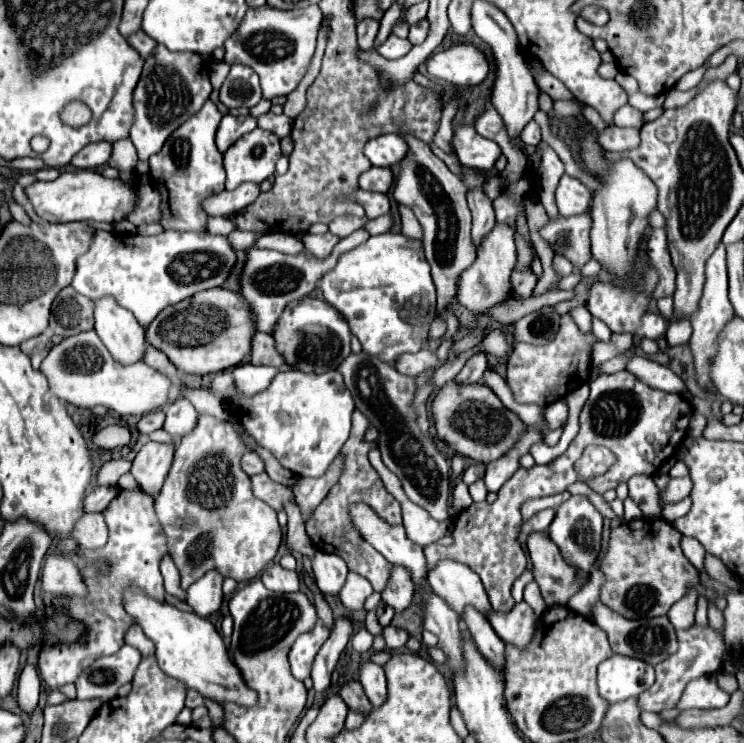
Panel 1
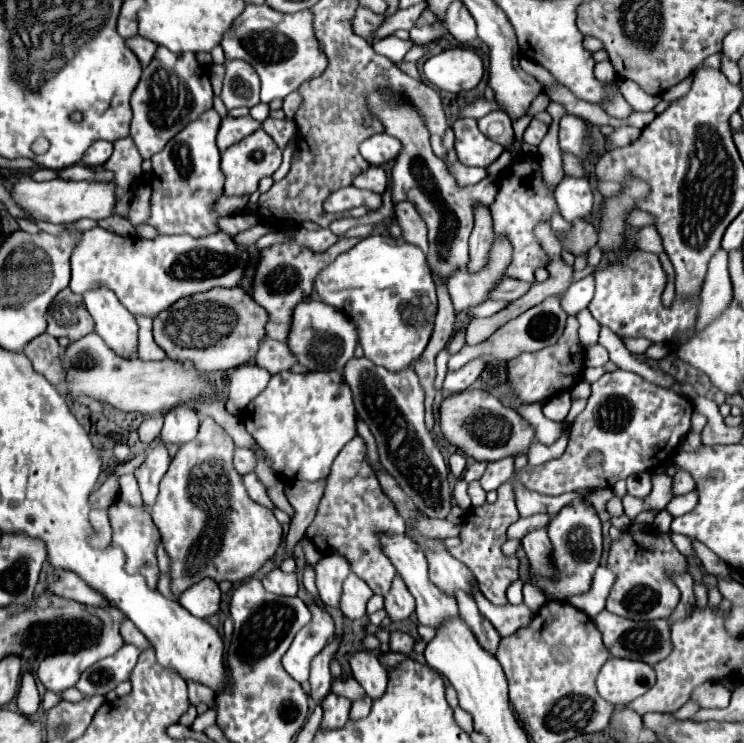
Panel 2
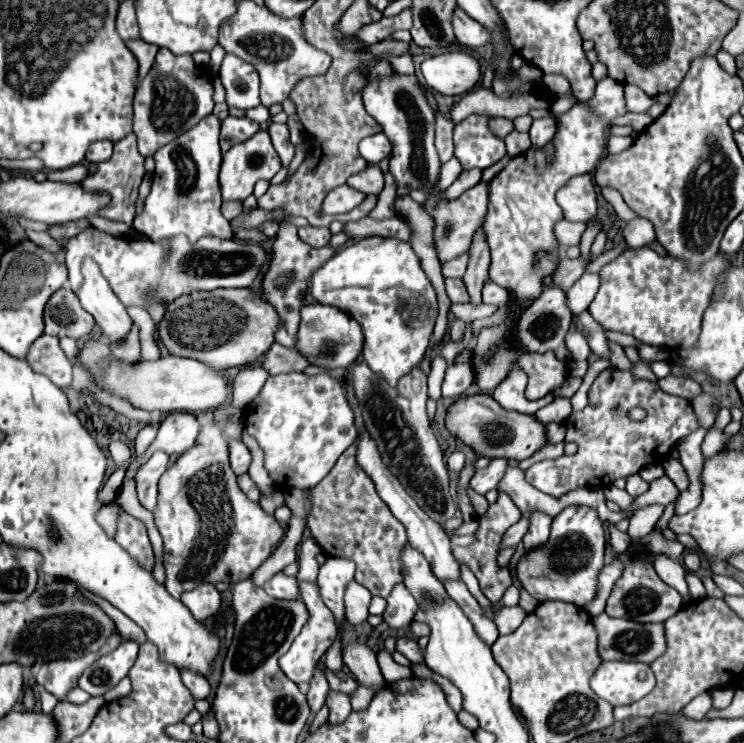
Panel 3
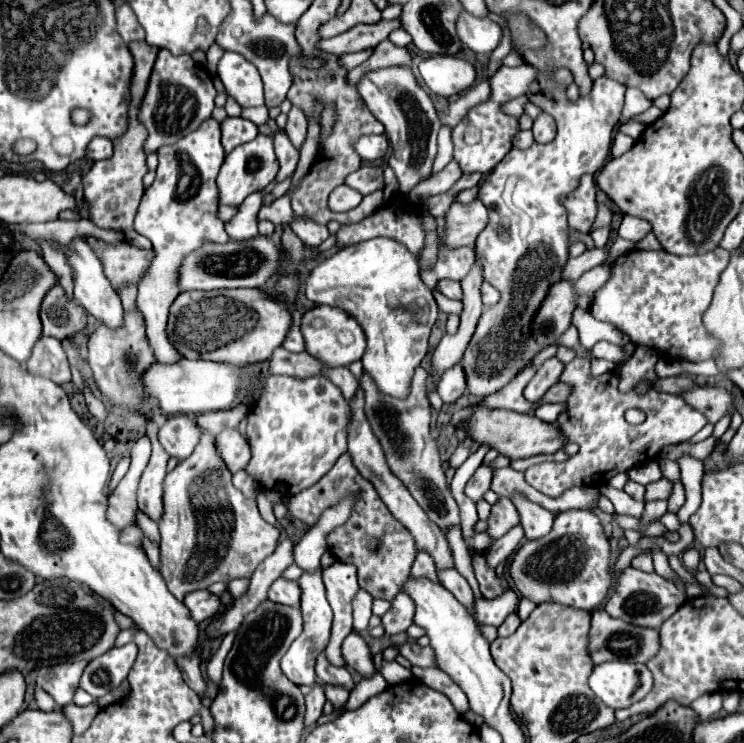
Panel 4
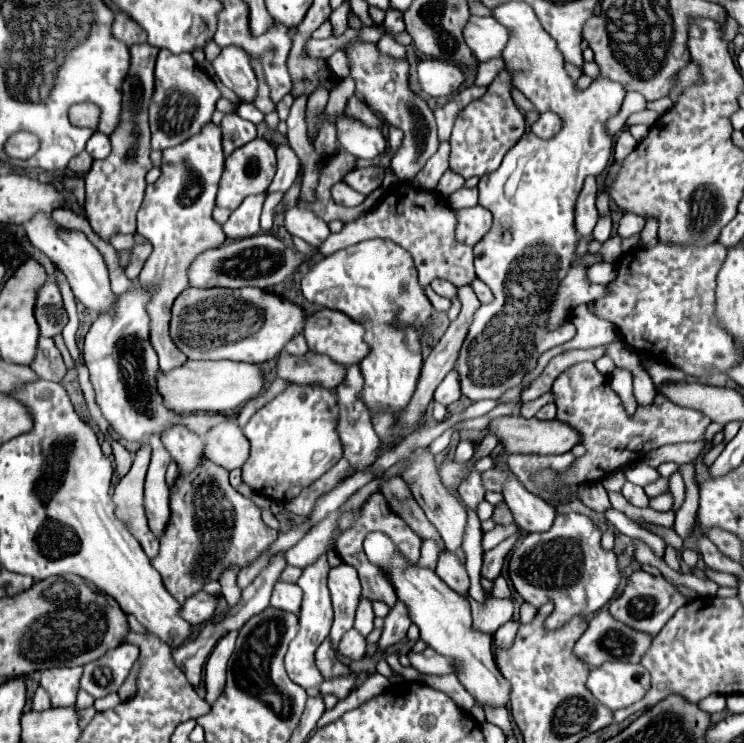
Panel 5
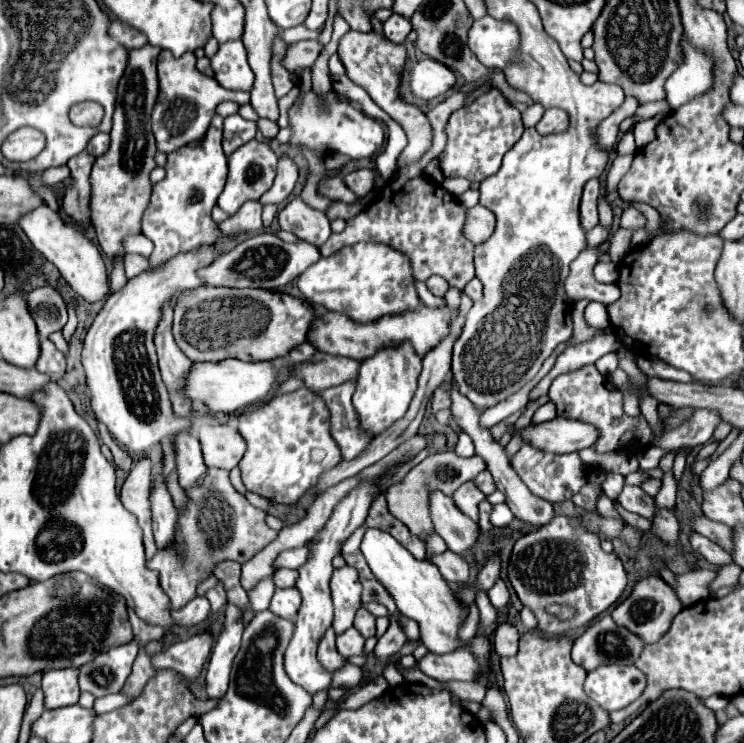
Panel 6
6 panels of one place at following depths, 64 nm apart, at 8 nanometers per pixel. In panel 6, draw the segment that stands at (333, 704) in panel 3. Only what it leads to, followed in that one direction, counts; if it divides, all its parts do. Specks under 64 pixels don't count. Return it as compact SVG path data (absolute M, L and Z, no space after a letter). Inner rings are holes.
M346 662L342 668L334 672L334 686L350 686L354 688L362 680L362 668Z

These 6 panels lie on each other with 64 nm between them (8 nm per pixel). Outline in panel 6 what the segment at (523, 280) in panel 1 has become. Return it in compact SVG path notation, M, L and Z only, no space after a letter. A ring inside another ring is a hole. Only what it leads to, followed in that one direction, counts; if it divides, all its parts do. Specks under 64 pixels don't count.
M472 278L472 280L462 288L462 292L464 292L466 296L470 296L472 300L480 300L480 298L482 298L482 284L480 284L480 280L478 280L478 278Z

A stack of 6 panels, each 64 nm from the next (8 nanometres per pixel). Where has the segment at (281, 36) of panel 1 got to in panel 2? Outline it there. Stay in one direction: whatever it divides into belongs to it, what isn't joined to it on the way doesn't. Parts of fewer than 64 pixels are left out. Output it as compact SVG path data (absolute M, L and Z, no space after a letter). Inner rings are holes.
M246 4L240 18L232 22L232 28L224 34L220 46L224 48L226 58L238 58L254 66L260 76L262 92L260 100L270 104L274 98L286 98L306 80L320 76L328 62L324 52L312 34L312 14L302 10L296 14L282 14L262 4Z

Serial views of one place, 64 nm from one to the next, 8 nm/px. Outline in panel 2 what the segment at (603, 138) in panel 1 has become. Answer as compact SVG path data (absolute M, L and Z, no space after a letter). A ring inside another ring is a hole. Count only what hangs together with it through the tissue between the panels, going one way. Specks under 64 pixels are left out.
M616 128L616 132L612 136L608 136L616 146L626 146L632 144L634 140L638 140L640 130L638 128Z

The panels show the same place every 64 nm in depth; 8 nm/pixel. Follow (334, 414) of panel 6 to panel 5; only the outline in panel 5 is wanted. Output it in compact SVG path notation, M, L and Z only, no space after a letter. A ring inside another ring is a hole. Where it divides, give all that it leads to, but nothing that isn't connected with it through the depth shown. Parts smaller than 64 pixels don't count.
M350 366L348 368L348 376L346 380L334 390L336 400L338 400L338 434L344 446L344 458L358 470L366 470L370 464L376 462L378 458L378 448L380 448L380 438L374 432L374 426L370 422L370 414L366 410L366 406L358 400L358 392L362 390L362 374L358 366Z

